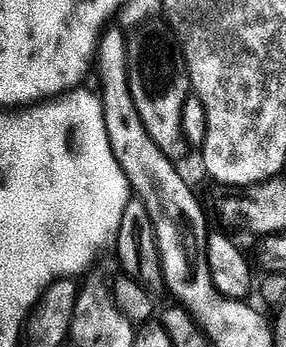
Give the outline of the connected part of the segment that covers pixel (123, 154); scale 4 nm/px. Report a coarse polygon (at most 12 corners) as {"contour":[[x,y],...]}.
{"contour":[[124,29],[96,52],[106,133],[127,180],[169,168],[128,84]]}

